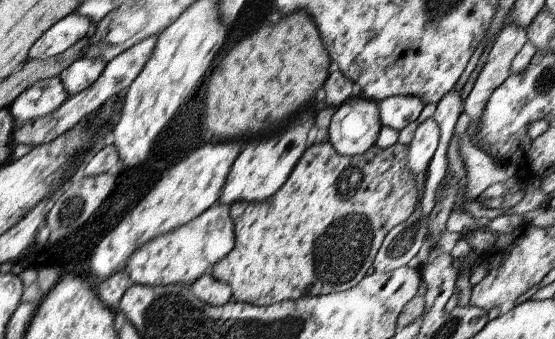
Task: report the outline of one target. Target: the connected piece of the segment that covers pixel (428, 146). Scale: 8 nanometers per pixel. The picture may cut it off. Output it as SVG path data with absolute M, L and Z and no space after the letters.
M433 116L418 125L409 144L409 159L407 162L407 167L414 176L419 172L424 172L424 170L426 174L430 161L439 145L440 137L441 130Z

